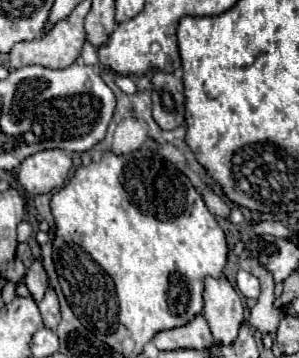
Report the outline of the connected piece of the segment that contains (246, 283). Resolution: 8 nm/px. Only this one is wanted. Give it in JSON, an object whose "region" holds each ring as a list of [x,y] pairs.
{"region":[[[240,269],[238,275],[236,275],[236,283],[238,283],[238,289],[244,293],[244,297],[258,299],[258,295],[260,295],[260,281],[252,273]]]}

